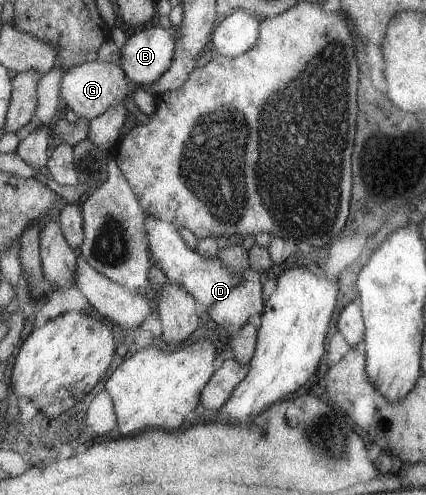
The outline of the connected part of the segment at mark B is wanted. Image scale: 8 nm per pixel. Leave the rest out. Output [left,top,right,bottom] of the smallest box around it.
[118,23,177,86]

